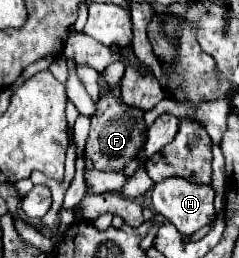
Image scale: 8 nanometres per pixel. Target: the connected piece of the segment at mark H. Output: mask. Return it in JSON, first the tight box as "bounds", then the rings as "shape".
{"bounds":[152,178,216,234],"shape":[[[166,178],[164,182],[154,184],[152,188],[152,206],[158,214],[164,214],[170,218],[170,222],[182,232],[182,234],[194,234],[206,224],[212,224],[216,218],[214,210],[214,190],[212,186],[196,184],[186,178]]]}

